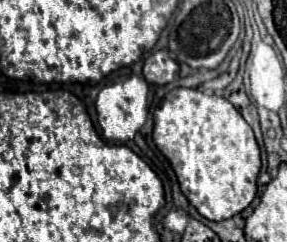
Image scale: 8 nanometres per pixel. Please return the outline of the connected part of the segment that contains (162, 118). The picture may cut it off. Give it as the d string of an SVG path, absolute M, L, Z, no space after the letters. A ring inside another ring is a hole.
M175 88L155 110L153 142L177 174L181 192L197 212L213 222L243 212L257 194L261 150L251 126L235 106L197 88Z

